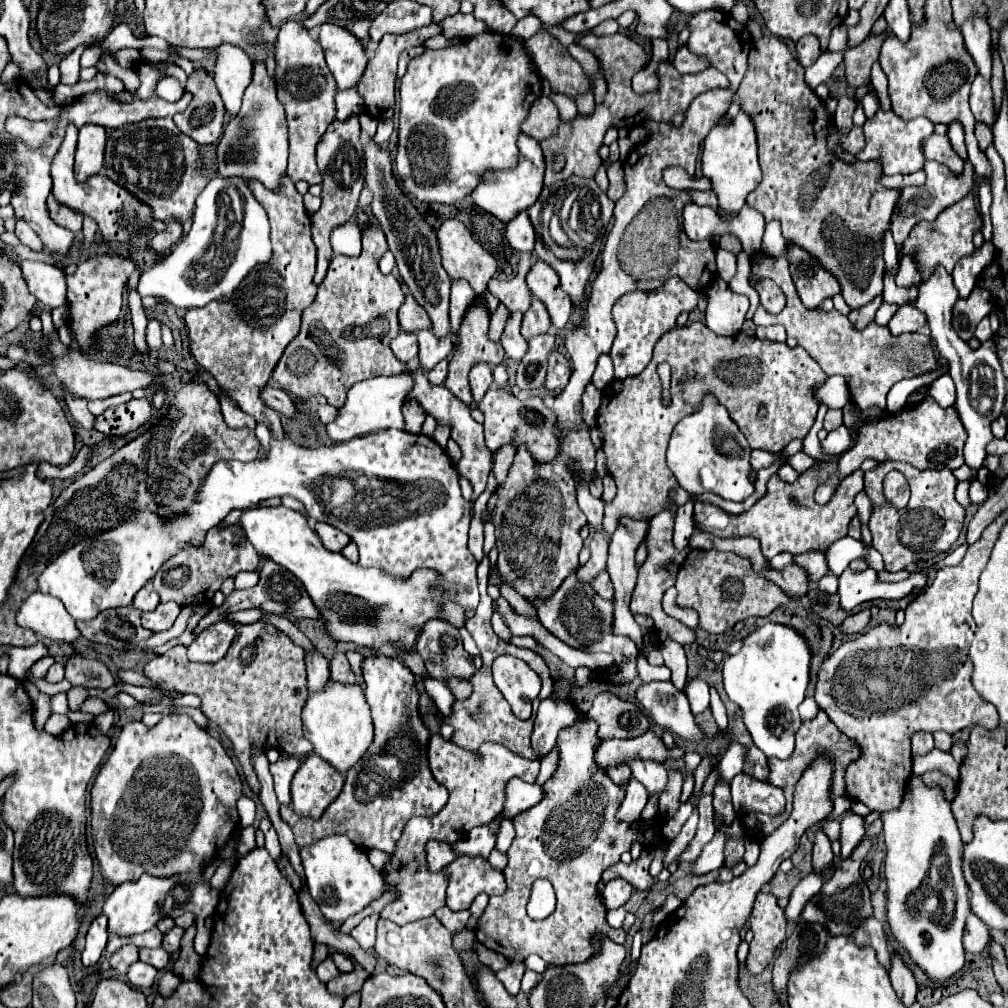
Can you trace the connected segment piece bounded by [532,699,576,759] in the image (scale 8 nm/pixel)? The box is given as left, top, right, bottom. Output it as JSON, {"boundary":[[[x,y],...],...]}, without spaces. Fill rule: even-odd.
{"boundary":[[[544,699],[538,707],[532,731],[532,749],[540,753],[540,759],[546,757],[558,737],[558,731],[576,721],[576,709],[566,701],[548,701]]]}

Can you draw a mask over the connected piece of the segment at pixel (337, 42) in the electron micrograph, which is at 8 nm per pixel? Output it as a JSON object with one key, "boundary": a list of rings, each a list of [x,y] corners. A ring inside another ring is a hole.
{"boundary":[[[322,25],[318,43],[324,49],[328,69],[332,71],[338,89],[356,87],[368,63],[364,45],[338,25]]]}

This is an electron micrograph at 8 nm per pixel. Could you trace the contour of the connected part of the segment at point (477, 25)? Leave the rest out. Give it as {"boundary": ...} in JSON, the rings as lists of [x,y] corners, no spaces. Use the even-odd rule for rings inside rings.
{"boundary":[[[456,13],[442,21],[442,33],[446,37],[476,37],[484,31],[490,31],[484,21],[478,21],[474,15]]]}

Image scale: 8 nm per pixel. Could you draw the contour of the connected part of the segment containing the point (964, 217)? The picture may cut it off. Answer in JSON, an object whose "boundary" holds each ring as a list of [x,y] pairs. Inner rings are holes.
{"boundary":[[[968,195],[968,197],[960,199],[958,203],[954,203],[952,207],[944,209],[936,221],[922,221],[920,225],[916,225],[910,233],[910,237],[904,241],[902,253],[914,253],[916,255],[916,261],[920,265],[924,279],[930,277],[932,269],[938,263],[946,265],[946,271],[952,273],[956,261],[974,251],[972,235],[974,235],[974,231],[980,231],[980,229],[982,229],[982,221],[980,221],[980,213],[976,207],[976,199],[974,199],[974,195]]]}

